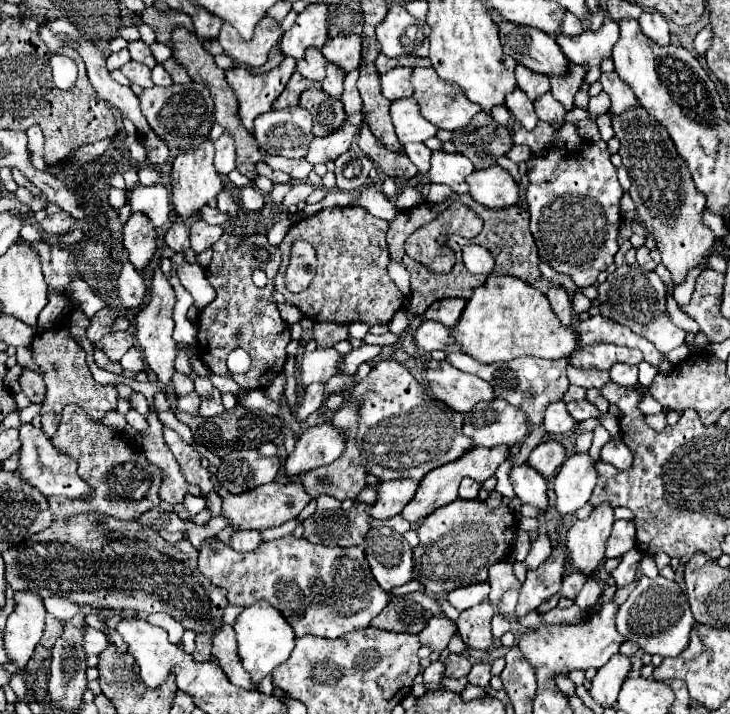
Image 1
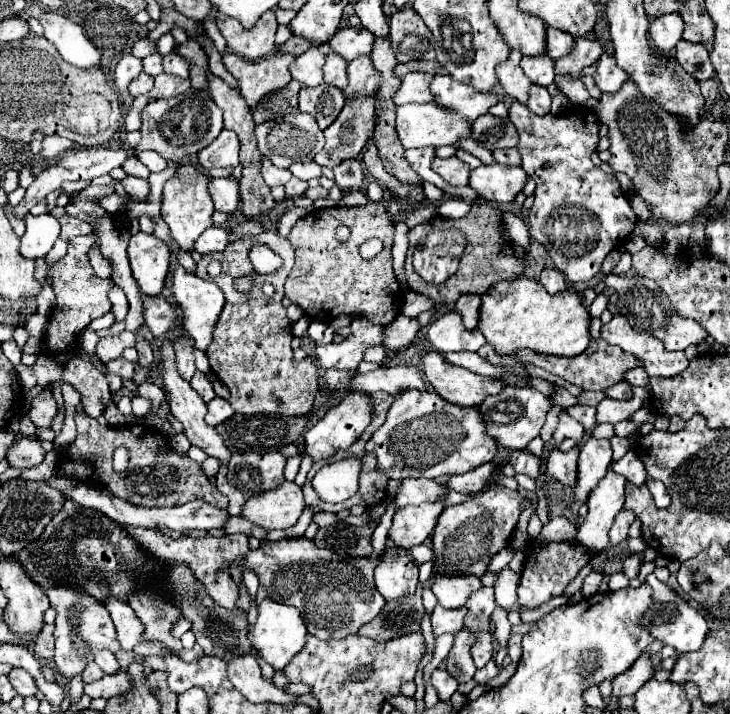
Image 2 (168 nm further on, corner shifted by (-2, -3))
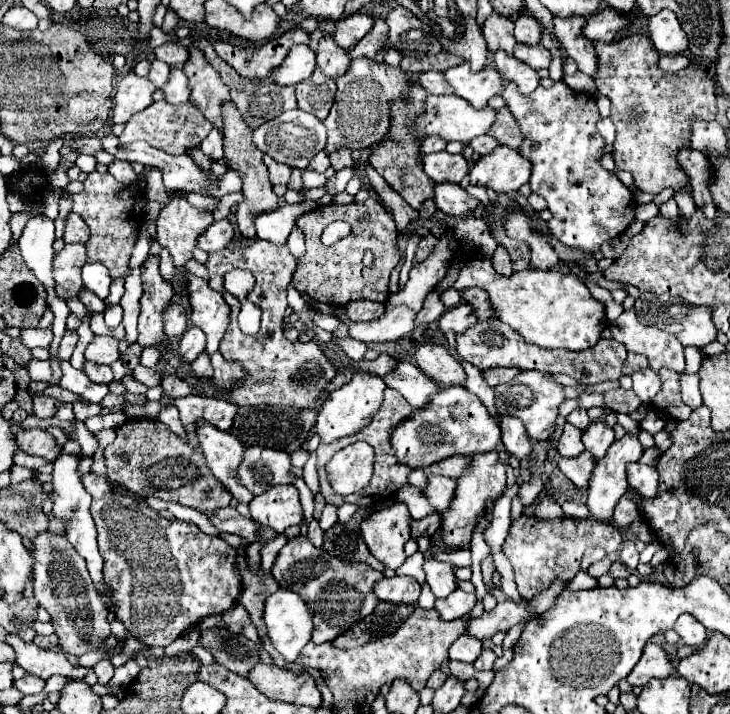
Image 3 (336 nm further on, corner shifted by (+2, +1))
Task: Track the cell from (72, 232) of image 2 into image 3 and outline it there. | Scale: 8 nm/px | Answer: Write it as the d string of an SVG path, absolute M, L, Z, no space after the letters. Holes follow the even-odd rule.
M69 213L65 219L63 241L65 243L85 243L87 239L89 239L89 227L85 225L83 217L77 213Z

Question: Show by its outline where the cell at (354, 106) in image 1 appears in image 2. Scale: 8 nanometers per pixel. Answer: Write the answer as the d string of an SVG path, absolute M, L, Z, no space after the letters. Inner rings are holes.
M369 55L353 59L347 67L347 73L349 73L349 87L343 91L347 97L373 95L381 83L379 71L373 67Z

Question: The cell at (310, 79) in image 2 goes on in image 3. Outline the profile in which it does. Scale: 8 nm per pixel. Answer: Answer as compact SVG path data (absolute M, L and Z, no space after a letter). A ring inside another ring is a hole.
M295 45L289 55L285 57L283 65L279 69L275 69L265 81L259 81L259 83L267 83L267 81L275 81L275 83L281 83L281 85L297 85L299 81L305 81L315 69L315 51L309 47L309 45Z

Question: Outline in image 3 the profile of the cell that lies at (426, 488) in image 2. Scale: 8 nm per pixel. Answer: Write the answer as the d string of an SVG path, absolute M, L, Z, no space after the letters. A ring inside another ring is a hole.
M431 473L427 475L427 487L423 489L423 495L439 513L443 513L449 507L453 499L453 491L455 491L455 479L447 479Z

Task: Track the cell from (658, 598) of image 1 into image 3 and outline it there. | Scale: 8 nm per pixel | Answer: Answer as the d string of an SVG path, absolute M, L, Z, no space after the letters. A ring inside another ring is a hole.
M681 615L675 623L675 631L679 633L685 645L695 645L695 647L699 647L705 641L705 633L707 633L707 629L691 615Z

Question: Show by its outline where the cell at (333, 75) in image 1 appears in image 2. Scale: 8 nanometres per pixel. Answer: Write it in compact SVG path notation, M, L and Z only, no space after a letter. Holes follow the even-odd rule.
M329 51L325 57L323 73L325 73L325 83L331 83L339 89L347 87L347 81L349 81L347 79L347 61L341 55L335 55L333 51Z

